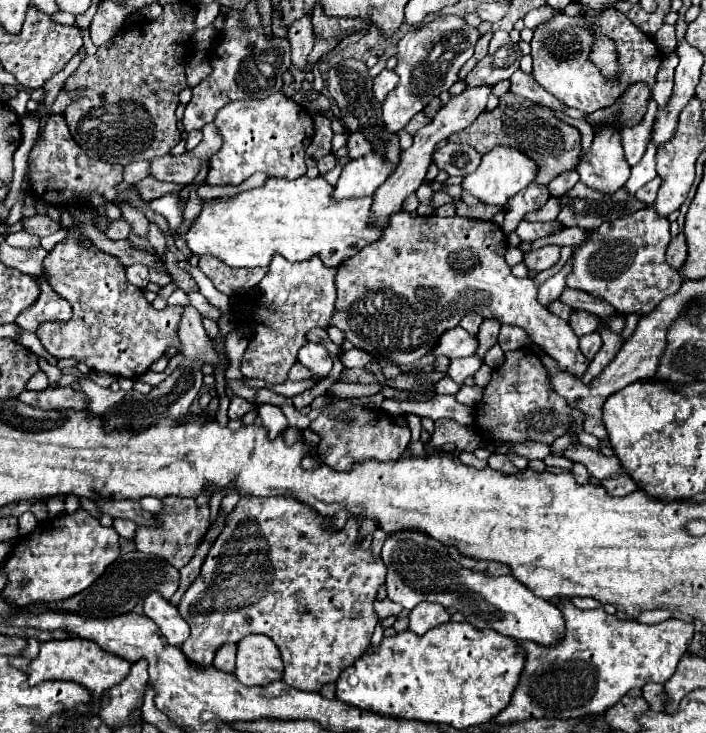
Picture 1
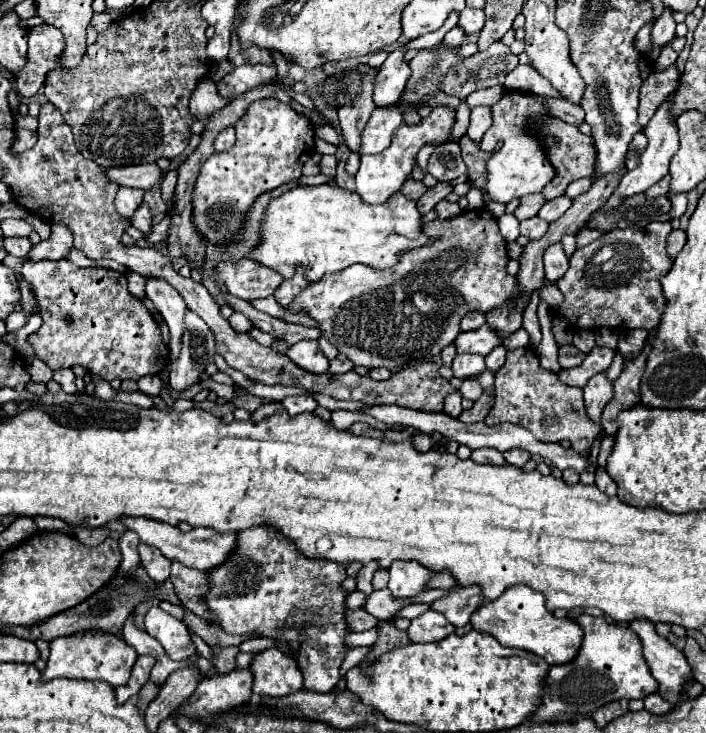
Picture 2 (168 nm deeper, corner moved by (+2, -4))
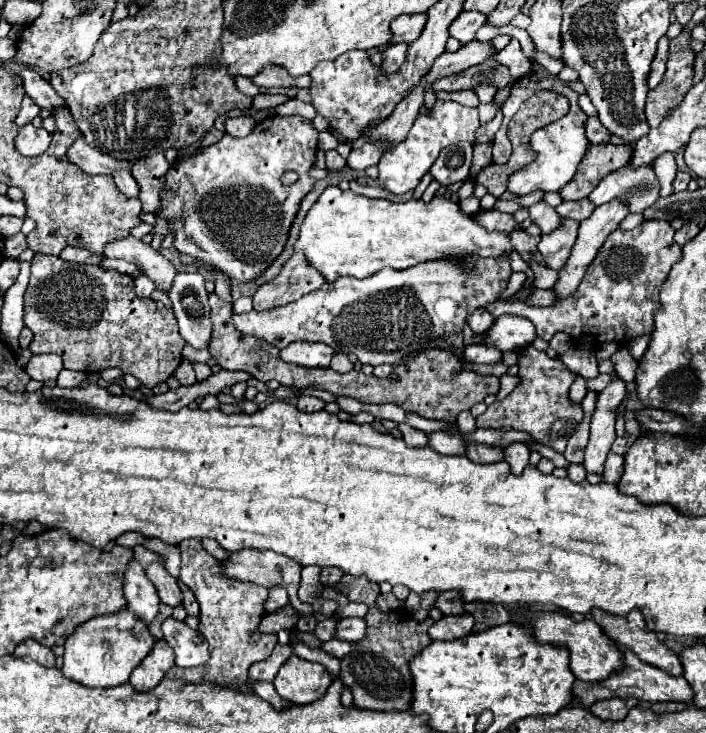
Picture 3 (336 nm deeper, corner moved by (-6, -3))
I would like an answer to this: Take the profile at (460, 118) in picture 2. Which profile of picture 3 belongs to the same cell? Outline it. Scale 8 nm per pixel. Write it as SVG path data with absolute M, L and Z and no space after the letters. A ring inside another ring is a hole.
M482 84L477 86L475 89L479 101L482 104L487 104L492 102L497 92L497 89L490 84Z

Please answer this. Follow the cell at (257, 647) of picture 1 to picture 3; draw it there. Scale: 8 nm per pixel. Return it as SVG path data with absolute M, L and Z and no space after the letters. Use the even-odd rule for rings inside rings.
M296 654L280 668L274 686L278 694L292 704L308 704L322 698L332 684L332 676L322 664L308 662Z

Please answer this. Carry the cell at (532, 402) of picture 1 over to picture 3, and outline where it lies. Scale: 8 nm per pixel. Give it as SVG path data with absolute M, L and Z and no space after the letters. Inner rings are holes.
M528 346L520 352L518 366L518 376L522 378L522 382L504 400L490 404L488 410L476 418L476 424L478 428L526 432L534 438L534 442L550 446L552 450L562 454L568 438L582 420L582 408L568 398L568 390L576 380L576 374L570 372L560 358L552 360L546 356L546 352L540 352L534 346Z

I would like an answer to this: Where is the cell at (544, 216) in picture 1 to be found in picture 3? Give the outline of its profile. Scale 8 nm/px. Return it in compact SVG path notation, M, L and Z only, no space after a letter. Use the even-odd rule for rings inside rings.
M584 198L584 200L576 200L576 202L562 202L558 208L556 208L556 212L562 216L562 218L572 218L572 220L578 220L578 222L582 222L582 220L586 220L592 212L594 212L594 204L588 200L588 198Z

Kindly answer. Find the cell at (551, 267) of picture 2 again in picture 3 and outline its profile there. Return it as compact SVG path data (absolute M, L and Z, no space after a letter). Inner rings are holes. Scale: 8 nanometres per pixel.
M562 218L560 226L556 230L552 230L550 234L542 234L542 240L538 244L538 252L544 256L544 260L550 268L560 270L566 264L570 250L576 242L576 236L578 236L578 228L580 228L580 222L570 220L570 218Z

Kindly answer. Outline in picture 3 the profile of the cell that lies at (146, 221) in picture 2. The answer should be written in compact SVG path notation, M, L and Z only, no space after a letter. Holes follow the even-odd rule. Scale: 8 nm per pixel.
M164 152L146 156L132 162L132 176L140 186L140 200L144 212L156 212L160 206L160 192L164 186L164 174L170 168L168 160L164 158Z

